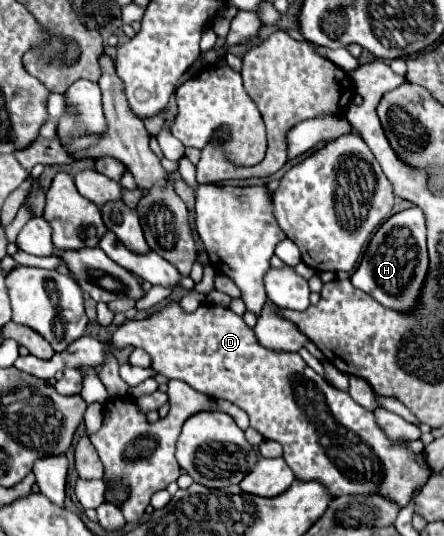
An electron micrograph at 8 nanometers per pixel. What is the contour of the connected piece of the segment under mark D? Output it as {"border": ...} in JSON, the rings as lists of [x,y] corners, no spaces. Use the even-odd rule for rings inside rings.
{"border":[[[174,302],[174,304],[168,304],[164,306],[158,314],[152,314],[150,318],[146,320],[130,320],[130,322],[124,322],[122,326],[118,326],[118,330],[114,332],[112,336],[112,342],[118,346],[118,348],[124,348],[124,346],[138,346],[142,350],[146,350],[152,358],[152,370],[156,374],[162,374],[166,378],[176,378],[176,380],[182,380],[186,384],[190,384],[194,390],[200,390],[202,394],[208,394],[210,398],[216,398],[216,400],[228,400],[236,406],[240,406],[242,410],[248,412],[250,416],[250,426],[256,428],[260,434],[264,434],[264,438],[268,440],[276,440],[284,446],[284,460],[288,462],[288,466],[292,468],[292,472],[296,474],[298,480],[320,480],[328,492],[332,496],[342,496],[342,494],[374,494],[376,490],[388,498],[392,498],[394,502],[398,502],[400,506],[406,506],[408,500],[410,500],[410,494],[416,486],[422,486],[426,480],[428,480],[428,472],[420,468],[420,464],[416,464],[414,460],[414,454],[410,450],[406,450],[404,446],[400,446],[400,442],[392,442],[386,438],[386,434],[378,428],[376,420],[374,420],[374,414],[366,408],[362,408],[360,404],[356,404],[348,392],[342,392],[334,386],[330,386],[324,378],[320,378],[310,366],[306,366],[306,362],[300,358],[298,352],[276,352],[276,350],[270,350],[270,348],[264,348],[258,340],[256,340],[256,334],[254,330],[242,320],[242,316],[234,314],[230,308],[220,308],[220,306],[212,306],[212,304],[202,304],[196,312],[192,314],[186,314],[182,312],[182,308]]]}

